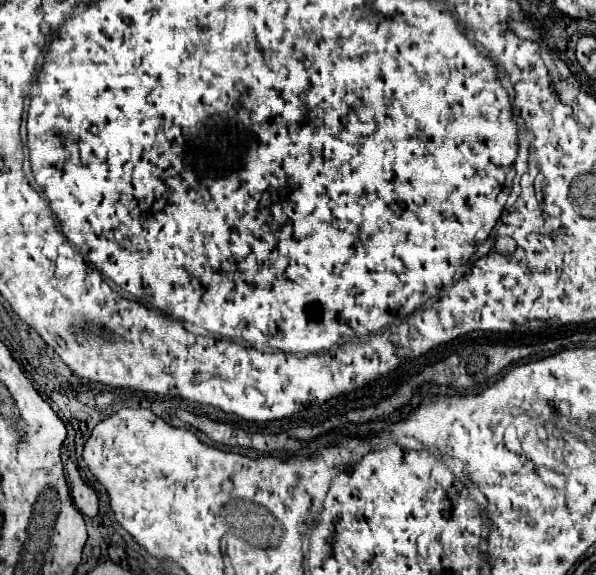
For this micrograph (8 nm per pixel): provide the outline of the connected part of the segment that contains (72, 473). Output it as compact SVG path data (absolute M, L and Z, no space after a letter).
M68 462L68 478L70 478L70 484L72 484L72 496L74 496L76 508L84 516L94 518L98 514L98 498L96 498L94 490L82 480L74 462Z

